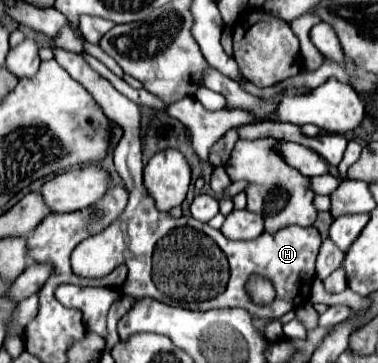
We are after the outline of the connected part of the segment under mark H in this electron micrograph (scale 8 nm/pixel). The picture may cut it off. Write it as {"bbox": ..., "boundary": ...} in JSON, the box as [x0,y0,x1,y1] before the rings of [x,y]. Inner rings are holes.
{"bbox":[53,47,321,319],"boundary":[[[53,47],[55,61],[79,81],[99,103],[103,113],[123,129],[123,139],[115,147],[115,167],[129,191],[129,203],[123,215],[101,233],[81,241],[71,253],[73,271],[79,277],[101,277],[109,275],[121,263],[127,263],[129,277],[123,285],[123,293],[133,299],[153,297],[167,305],[181,305],[195,311],[209,311],[219,307],[241,307],[253,317],[277,319],[287,311],[305,305],[311,295],[315,281],[315,257],[321,245],[321,235],[315,227],[285,227],[273,235],[263,233],[251,241],[231,241],[223,237],[223,253],[219,245],[219,231],[207,223],[195,221],[193,217],[171,219],[169,213],[155,209],[151,197],[143,187],[143,163],[141,163],[141,109],[137,103],[121,95],[107,79],[95,73],[89,63],[75,53]],[[203,245],[203,247],[201,247]],[[199,257],[199,259],[197,259]],[[127,259],[127,261],[125,261]],[[259,273],[273,281],[277,297],[271,305],[255,305],[245,293],[249,275]]]}

